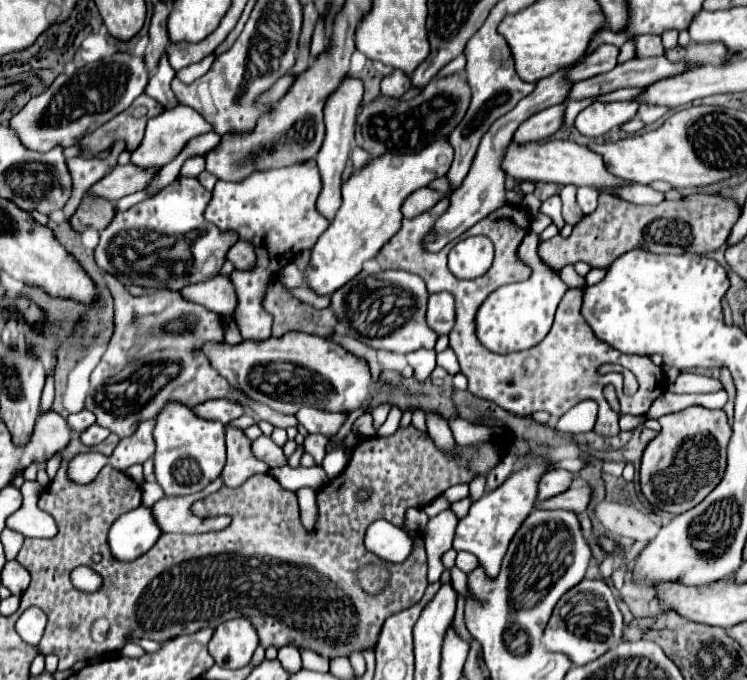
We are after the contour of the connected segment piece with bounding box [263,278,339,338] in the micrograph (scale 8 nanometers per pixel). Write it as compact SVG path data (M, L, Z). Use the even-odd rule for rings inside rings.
M271 278L263 296L263 308L273 316L273 338L287 332L305 332L321 338L331 338L337 330L337 316L331 308L315 310L313 306L301 302L291 292L287 292L281 282Z

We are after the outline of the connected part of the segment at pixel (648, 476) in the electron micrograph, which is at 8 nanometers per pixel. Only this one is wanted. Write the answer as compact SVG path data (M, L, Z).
M701 406L661 416L659 424L661 432L649 442L641 460L641 492L655 508L683 514L723 480L731 426L723 410L705 410Z

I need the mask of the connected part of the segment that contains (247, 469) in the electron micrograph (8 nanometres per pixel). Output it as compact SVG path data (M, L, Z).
M225 426L225 440L227 440L227 466L221 474L225 486L241 486L253 474L269 472L269 466L255 458L251 452L251 440L243 434L241 428Z

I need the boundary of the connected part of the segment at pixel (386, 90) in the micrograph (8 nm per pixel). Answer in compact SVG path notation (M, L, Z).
M393 70L381 80L381 94L387 98L401 98L411 88L409 78L401 70Z

